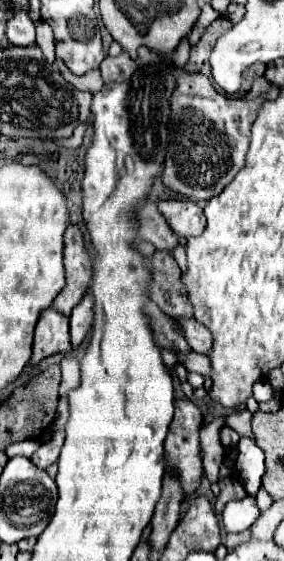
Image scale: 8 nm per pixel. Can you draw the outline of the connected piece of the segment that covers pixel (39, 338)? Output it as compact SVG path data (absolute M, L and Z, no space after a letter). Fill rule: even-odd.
M53 307L43 311L33 335L33 355L29 359L29 365L37 365L41 359L63 353L69 355L71 341L69 341L69 319L61 313L57 313Z

